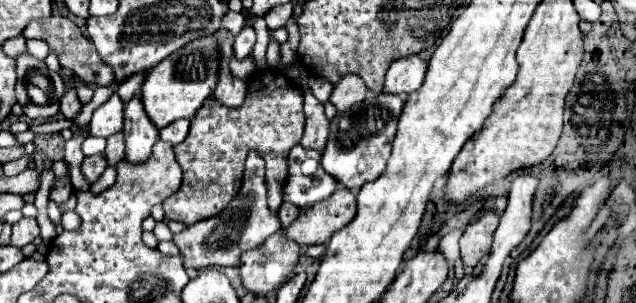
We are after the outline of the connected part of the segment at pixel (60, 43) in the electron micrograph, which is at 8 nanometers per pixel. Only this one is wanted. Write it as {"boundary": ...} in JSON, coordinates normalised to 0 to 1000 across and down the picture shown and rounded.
{"boundary":[[[77,53],[77,59],[61,59],[42,79],[42,92],[36,99],[39,125],[64,125],[77,145],[77,158],[90,178],[93,205],[99,224],[112,231],[118,251],[124,251],[131,271],[143,271],[153,284],[175,284],[181,271],[181,244],[178,224],[159,198],[159,185],[149,165],[149,145],[143,145],[143,132],[127,112],[127,99],[121,92],[118,73],[112,73],[108,59],[99,53]]]}

